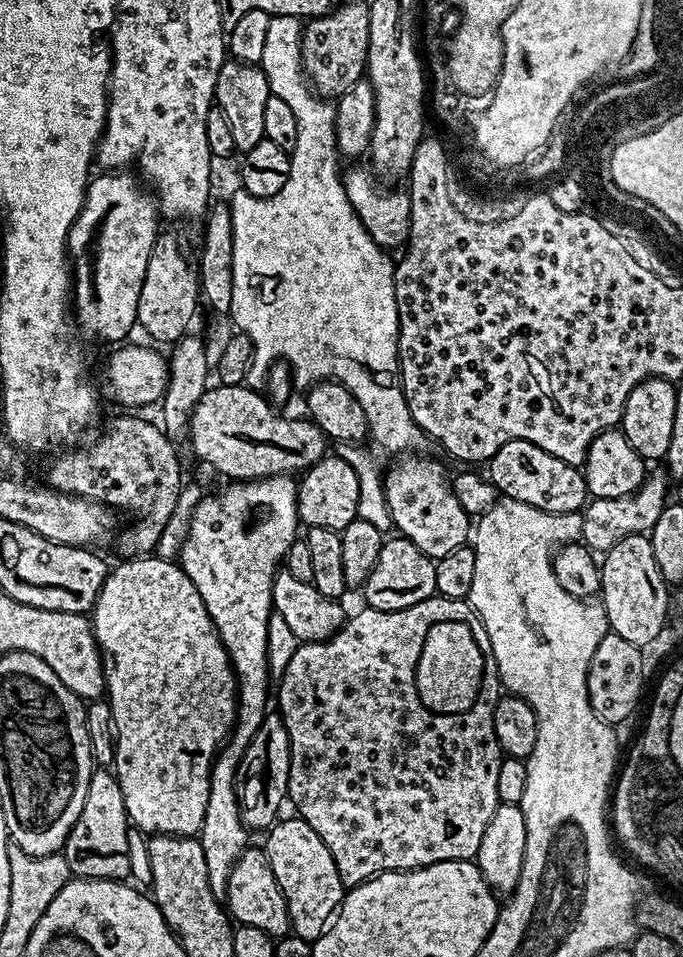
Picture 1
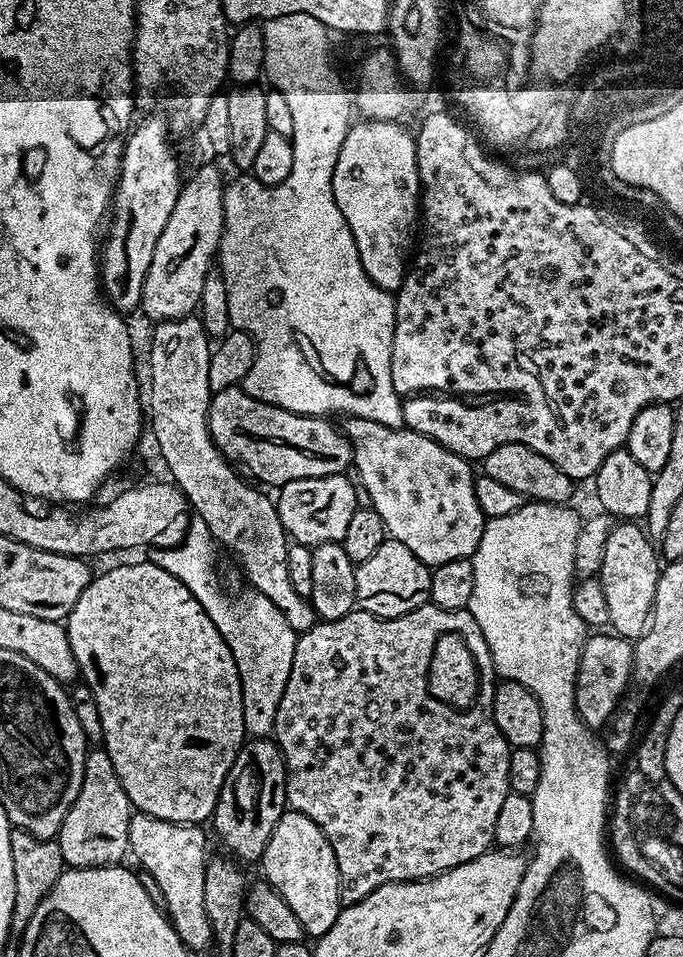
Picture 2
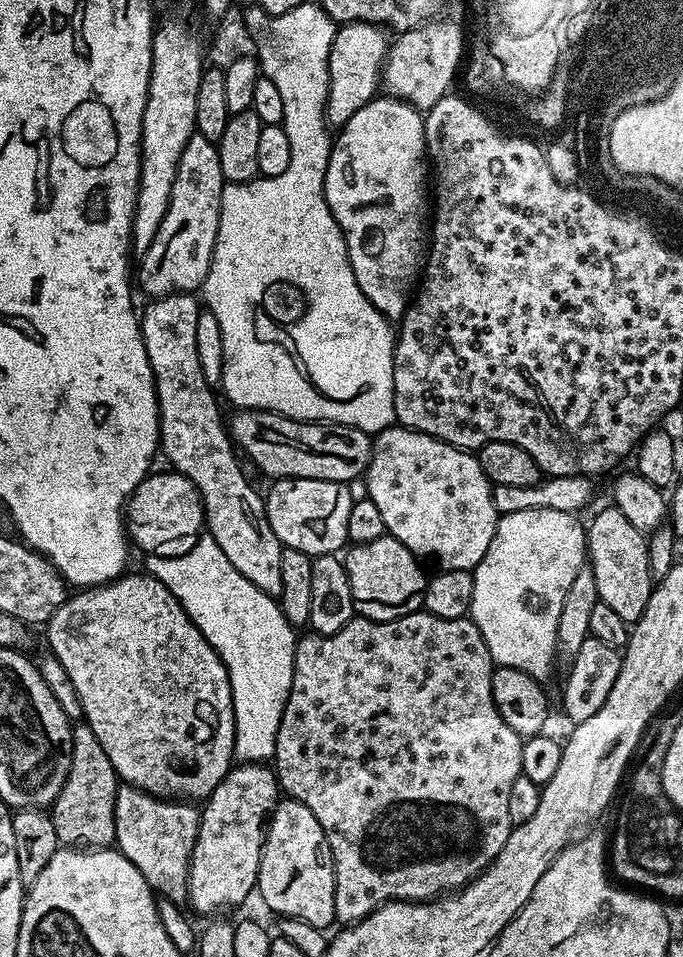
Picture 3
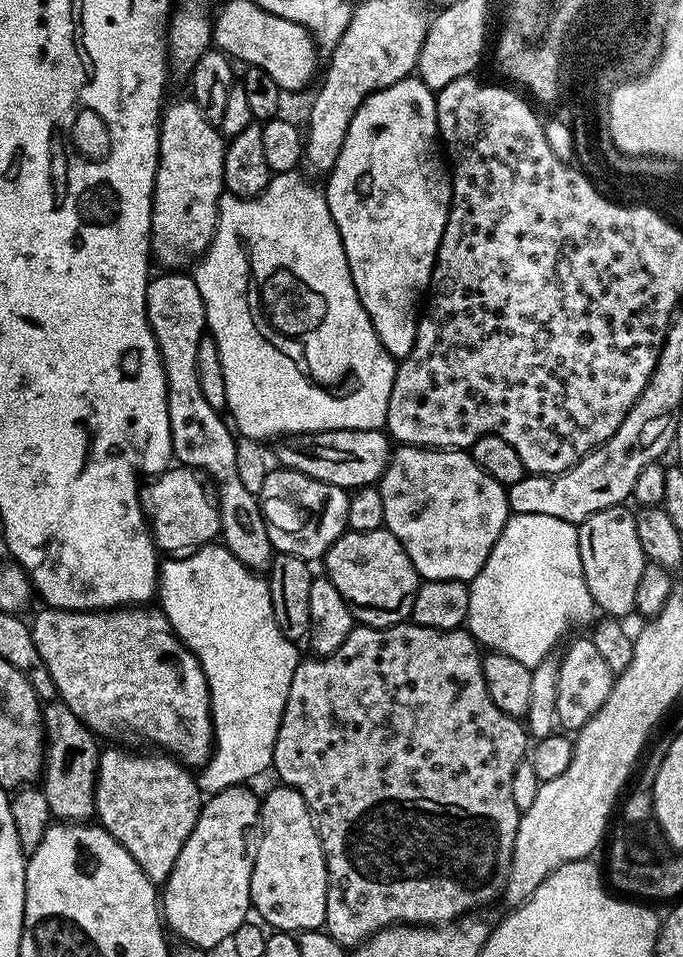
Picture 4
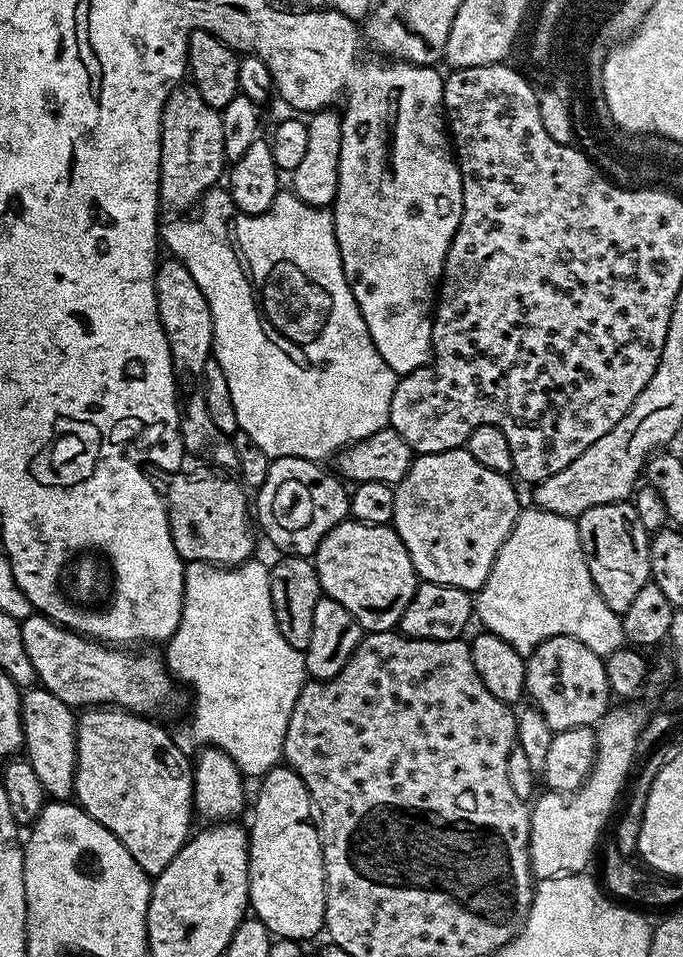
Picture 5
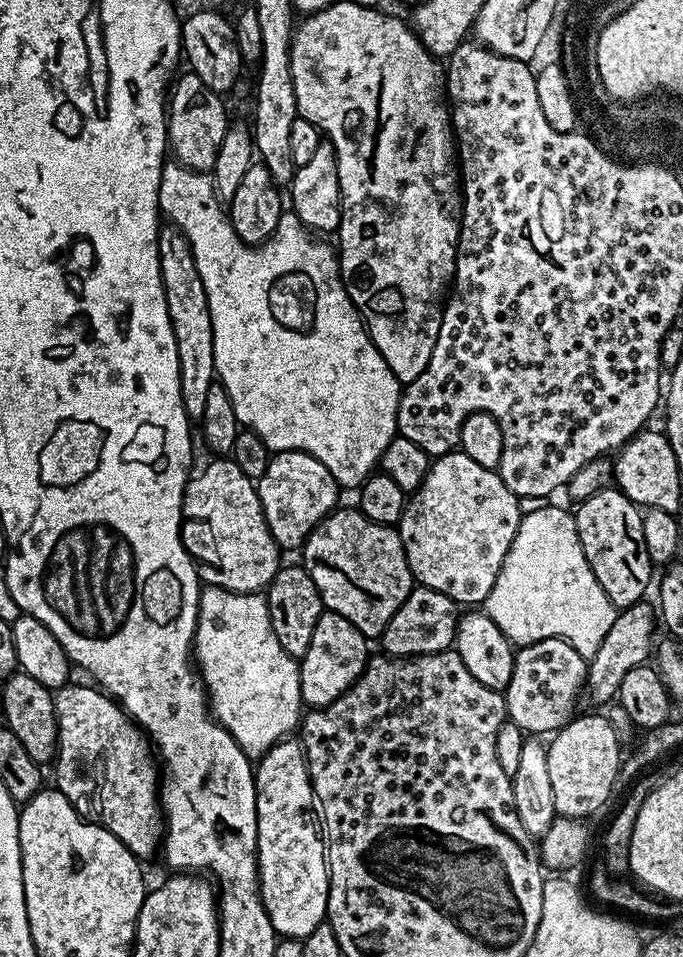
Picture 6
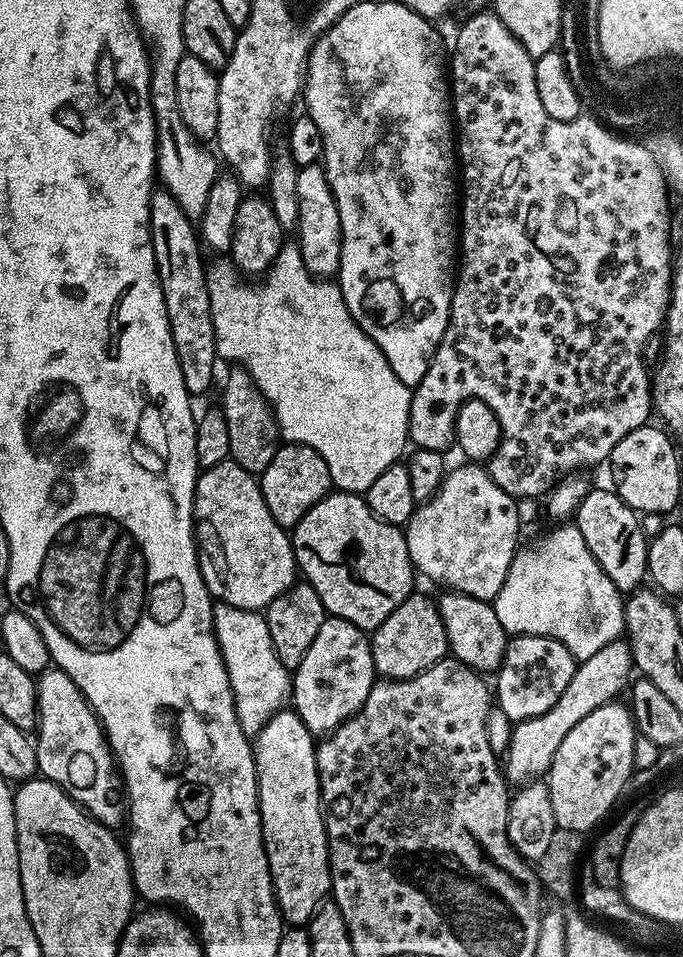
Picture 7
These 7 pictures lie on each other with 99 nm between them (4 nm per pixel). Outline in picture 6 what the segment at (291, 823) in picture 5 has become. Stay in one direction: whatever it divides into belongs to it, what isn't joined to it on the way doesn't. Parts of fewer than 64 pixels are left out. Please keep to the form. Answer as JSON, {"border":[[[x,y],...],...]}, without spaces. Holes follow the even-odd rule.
{"border":[[[285,738],[269,750],[265,756],[259,757],[254,768],[256,778],[256,878],[260,886],[260,897],[264,903],[266,914],[274,926],[277,937],[291,938],[293,940],[304,940],[319,924],[325,923],[328,914],[328,857],[326,855],[326,844],[318,831],[318,824],[312,821],[314,816],[314,797],[312,795],[312,779],[308,773],[308,757],[304,751],[304,745],[296,738]]]}

